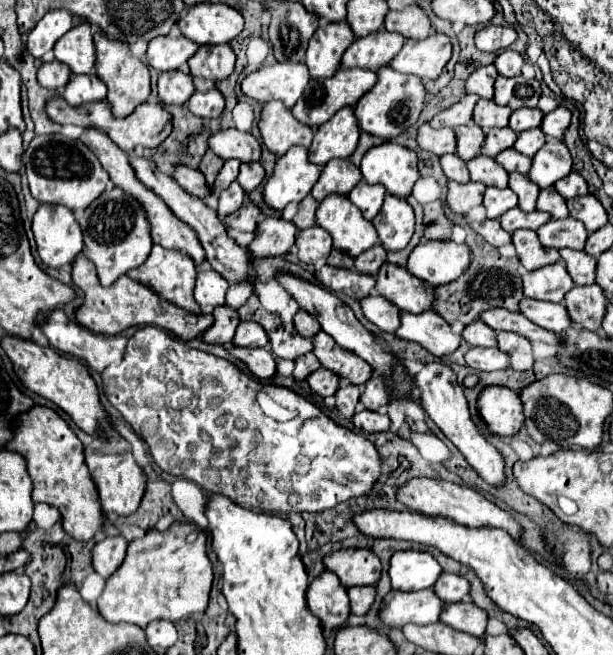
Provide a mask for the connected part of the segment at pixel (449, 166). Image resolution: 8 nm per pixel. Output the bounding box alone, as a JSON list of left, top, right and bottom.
[441,154,471,184]

